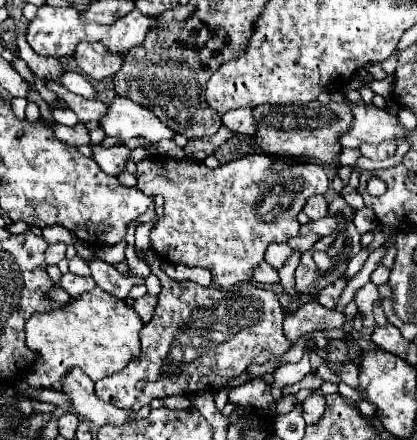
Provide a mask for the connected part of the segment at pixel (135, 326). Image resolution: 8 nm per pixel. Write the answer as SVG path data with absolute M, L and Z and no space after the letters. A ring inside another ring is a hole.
M99 287L79 295L67 309L33 315L25 325L27 345L37 351L41 359L35 365L31 387L51 387L71 367L81 367L93 381L125 369L127 363L141 353L141 329L143 321L135 309L131 309L127 301L115 301L115 297L103 293Z

